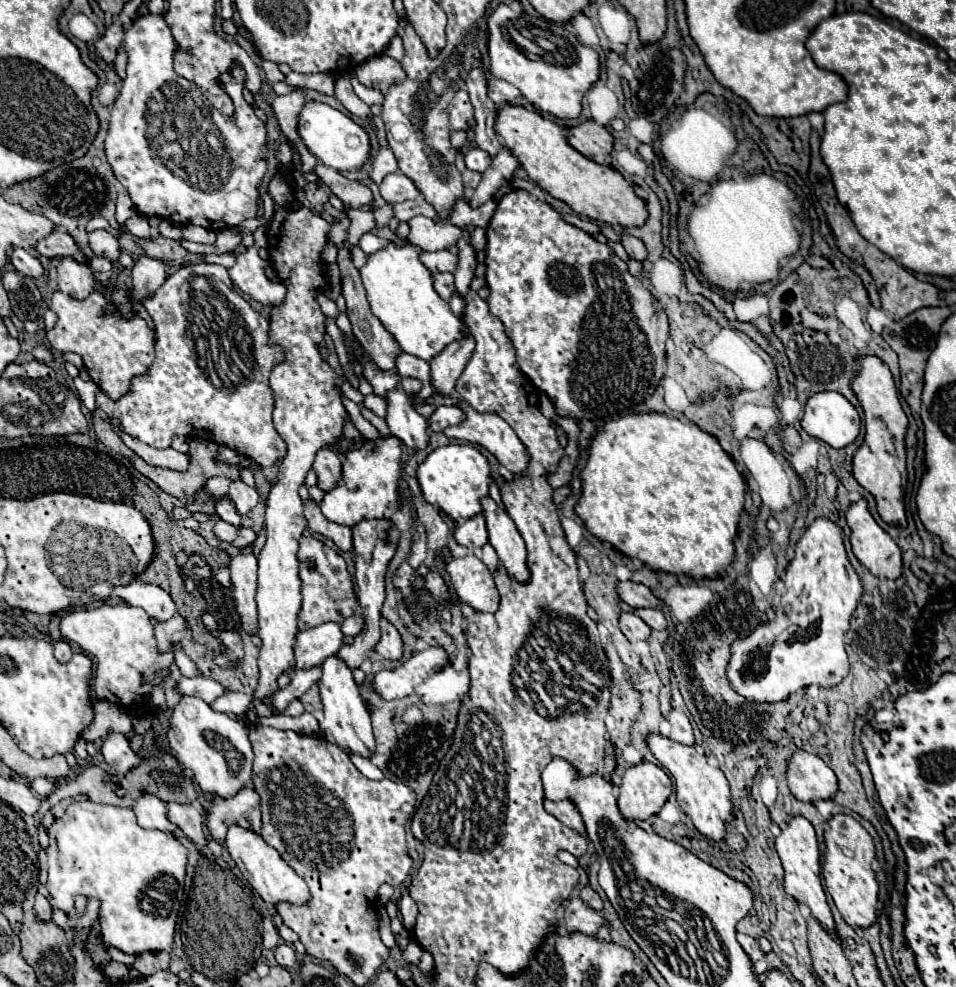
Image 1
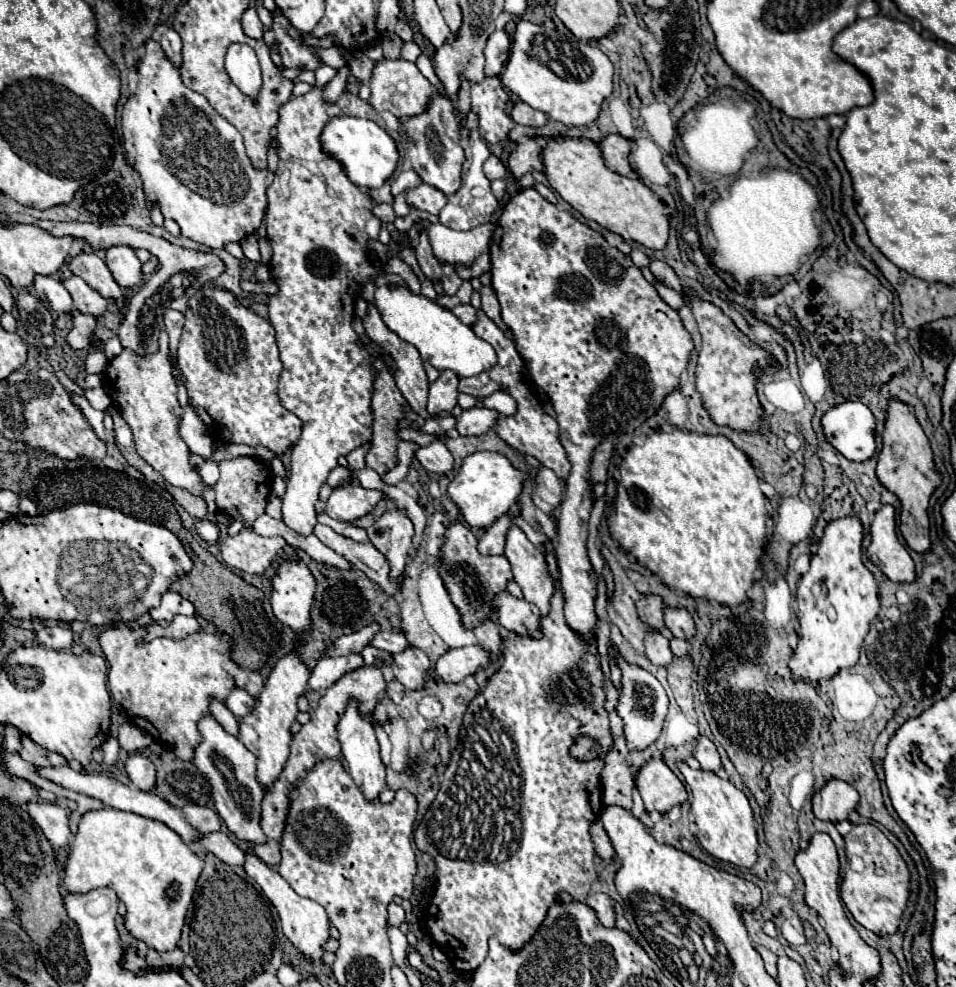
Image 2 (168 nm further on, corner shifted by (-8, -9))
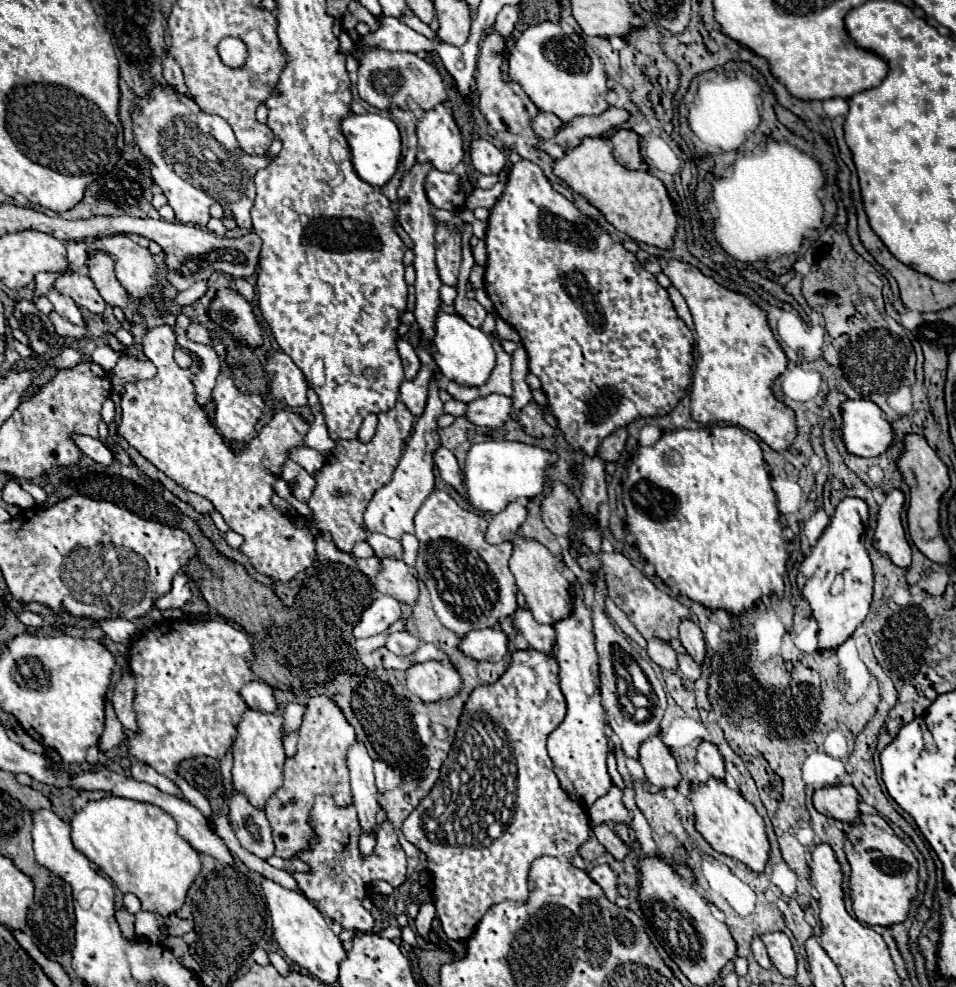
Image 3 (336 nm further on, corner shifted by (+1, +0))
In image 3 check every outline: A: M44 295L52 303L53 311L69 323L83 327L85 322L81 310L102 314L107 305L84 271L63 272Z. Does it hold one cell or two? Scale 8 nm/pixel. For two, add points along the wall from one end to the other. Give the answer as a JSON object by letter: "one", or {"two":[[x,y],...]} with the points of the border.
{"A":{"two":[[53,286],[67,294],[81,309]]}}

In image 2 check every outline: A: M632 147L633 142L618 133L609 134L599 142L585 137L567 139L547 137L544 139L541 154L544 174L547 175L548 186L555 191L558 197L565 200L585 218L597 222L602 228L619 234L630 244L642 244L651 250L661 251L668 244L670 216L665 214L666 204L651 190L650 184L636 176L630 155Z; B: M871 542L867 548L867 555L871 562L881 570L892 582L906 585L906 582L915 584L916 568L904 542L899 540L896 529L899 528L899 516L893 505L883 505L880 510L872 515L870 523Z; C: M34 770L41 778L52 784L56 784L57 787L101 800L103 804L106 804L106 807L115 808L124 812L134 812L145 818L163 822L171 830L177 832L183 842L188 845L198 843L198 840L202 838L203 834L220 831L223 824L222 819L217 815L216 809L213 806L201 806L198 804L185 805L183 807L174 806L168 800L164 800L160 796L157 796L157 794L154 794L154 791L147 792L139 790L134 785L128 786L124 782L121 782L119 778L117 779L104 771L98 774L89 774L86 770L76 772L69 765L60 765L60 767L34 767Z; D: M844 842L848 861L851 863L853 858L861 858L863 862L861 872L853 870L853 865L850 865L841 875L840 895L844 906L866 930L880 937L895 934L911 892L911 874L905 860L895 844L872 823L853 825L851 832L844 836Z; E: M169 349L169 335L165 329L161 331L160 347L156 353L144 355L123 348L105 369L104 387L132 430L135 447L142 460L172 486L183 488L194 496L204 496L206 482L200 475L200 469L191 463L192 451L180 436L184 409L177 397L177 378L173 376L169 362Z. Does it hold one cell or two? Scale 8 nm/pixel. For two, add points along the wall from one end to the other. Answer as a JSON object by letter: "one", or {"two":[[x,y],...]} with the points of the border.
{"A":{"two":[[598,142],[604,163],[612,171],[626,176],[635,176]]},"B":"one","C":{"two":[[182,807],[181,811],[185,817],[203,833]]},"D":"one","E":"one"}

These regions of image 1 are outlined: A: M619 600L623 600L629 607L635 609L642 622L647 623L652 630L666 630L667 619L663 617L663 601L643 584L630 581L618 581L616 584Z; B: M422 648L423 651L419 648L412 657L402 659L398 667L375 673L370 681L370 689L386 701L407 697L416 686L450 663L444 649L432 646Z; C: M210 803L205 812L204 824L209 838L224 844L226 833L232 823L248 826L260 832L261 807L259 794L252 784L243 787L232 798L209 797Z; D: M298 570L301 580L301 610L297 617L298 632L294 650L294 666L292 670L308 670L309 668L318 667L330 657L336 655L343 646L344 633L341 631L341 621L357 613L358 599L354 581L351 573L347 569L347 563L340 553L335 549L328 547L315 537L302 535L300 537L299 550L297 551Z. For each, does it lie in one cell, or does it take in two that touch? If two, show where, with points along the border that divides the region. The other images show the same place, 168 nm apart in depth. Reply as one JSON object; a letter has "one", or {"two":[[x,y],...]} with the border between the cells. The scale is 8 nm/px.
{"A":{"two":[[634,608],[643,606],[662,609]]},"B":"one","C":"one","D":{"two":[[339,624],[326,621],[310,628],[298,630]]}}

